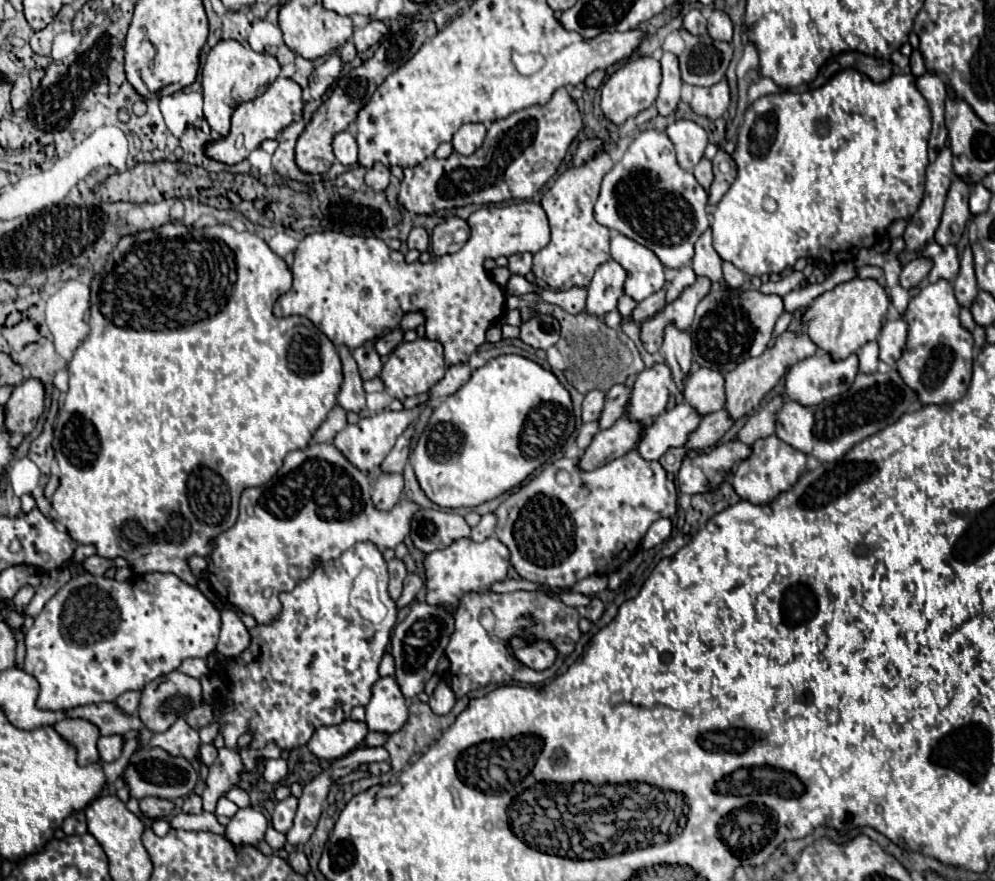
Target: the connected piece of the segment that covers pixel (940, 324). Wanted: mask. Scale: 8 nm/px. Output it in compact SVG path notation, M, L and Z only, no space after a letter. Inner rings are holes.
M939 279L937 283L927 283L919 295L915 295L907 307L905 313L905 321L909 325L909 337L907 337L907 347L901 355L901 359L897 361L897 371L899 375L905 379L905 383L909 387L913 387L919 395L919 401L923 405L935 403L935 405L943 405L943 403L955 403L957 399L961 399L969 387L969 379L971 379L971 365L973 365L973 335L961 327L959 323L959 307L953 295L953 287L949 281Z

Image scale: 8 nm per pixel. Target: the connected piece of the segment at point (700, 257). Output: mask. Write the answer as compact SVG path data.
M707 229L699 241L695 243L695 257L691 261L691 267L695 271L695 275L705 275L709 277L713 283L721 281L723 279L723 273L721 273L721 257L717 255L717 251L713 249L711 245L711 231Z

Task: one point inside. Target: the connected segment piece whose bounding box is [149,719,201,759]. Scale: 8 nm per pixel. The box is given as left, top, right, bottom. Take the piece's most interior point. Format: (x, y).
(181, 739)

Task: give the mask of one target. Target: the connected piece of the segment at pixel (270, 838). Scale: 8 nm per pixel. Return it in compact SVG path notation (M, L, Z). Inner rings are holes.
M269 827L269 829L267 829L267 835L265 835L265 841L267 841L273 849L281 849L281 847L285 845L285 835L279 833L279 831L275 831L273 827Z

